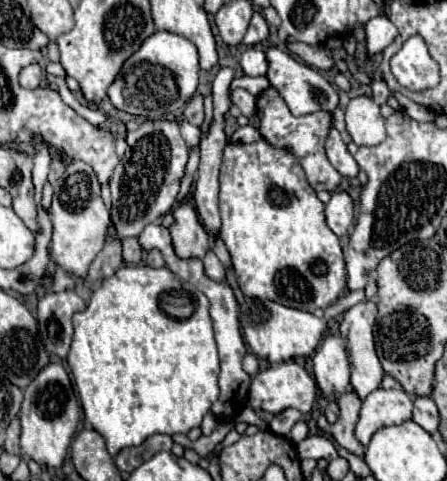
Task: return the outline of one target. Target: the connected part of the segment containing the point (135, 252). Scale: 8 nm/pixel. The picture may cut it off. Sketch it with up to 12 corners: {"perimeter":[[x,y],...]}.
{"perimeter":[[136,238],[122,240],[126,264],[138,264],[142,248]]}

